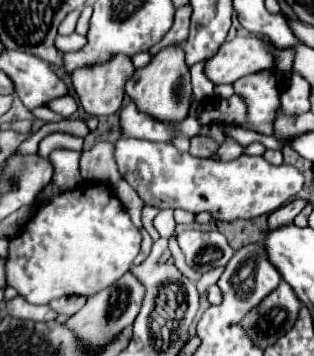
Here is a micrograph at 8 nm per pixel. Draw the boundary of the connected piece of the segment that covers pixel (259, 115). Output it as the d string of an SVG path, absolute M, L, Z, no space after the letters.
M260 71L238 79L234 85L234 93L242 95L242 101L248 109L250 131L260 133L264 137L274 137L274 111L280 103L280 89L276 85L276 77L272 71Z

